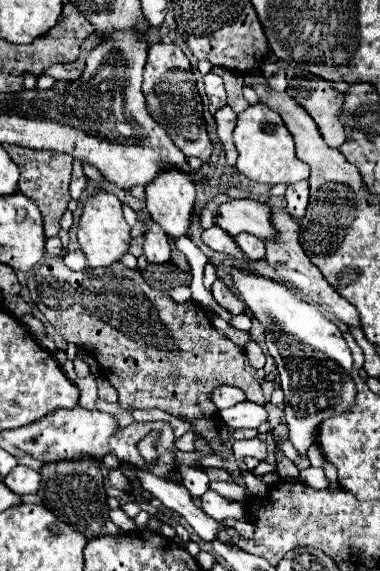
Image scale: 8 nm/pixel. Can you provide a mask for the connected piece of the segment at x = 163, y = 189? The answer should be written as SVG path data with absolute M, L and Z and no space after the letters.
M169 169L145 187L151 219L173 239L189 235L195 211L195 183L179 169Z

